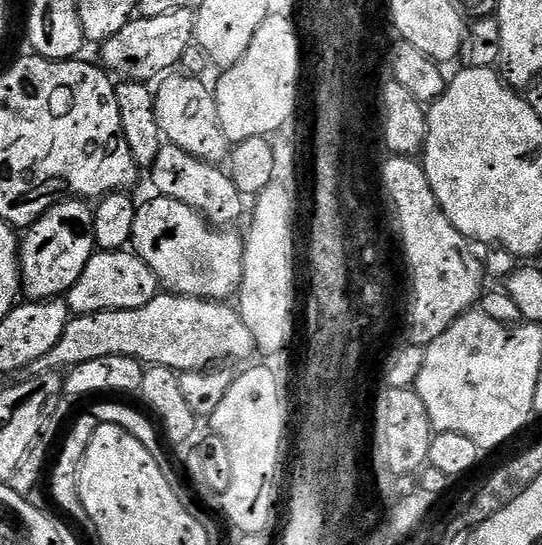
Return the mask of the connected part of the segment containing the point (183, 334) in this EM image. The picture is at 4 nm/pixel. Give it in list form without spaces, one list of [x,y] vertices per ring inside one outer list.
[[[165,292],[155,296],[149,303],[138,307],[137,310],[101,311],[93,315],[74,317],[67,324],[61,340],[49,350],[49,354],[45,354],[43,358],[31,364],[27,372],[30,377],[39,378],[54,370],[65,370],[85,362],[96,361],[97,358],[107,357],[133,357],[144,365],[163,365],[178,372],[202,371],[212,365],[209,363],[221,357],[245,360],[255,353],[253,336],[249,333],[249,328],[245,326],[244,320],[239,316],[236,307],[224,301],[199,300]]]

